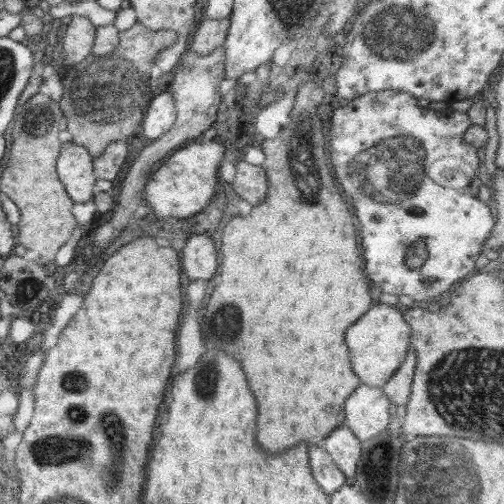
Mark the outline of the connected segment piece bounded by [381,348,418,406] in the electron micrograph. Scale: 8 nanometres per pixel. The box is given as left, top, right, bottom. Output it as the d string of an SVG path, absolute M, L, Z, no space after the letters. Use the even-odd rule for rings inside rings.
M410 348L398 371L381 387L391 403L397 404L397 406L404 406L409 401L416 364L418 363L414 349Z

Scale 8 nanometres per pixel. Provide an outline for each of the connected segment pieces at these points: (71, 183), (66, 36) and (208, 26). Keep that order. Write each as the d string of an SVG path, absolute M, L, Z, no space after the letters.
M72 141L61 144L57 158L57 173L68 196L76 203L93 200L93 188L97 176L93 171L93 156L79 144Z
M72 15L62 34L64 65L75 65L88 58L92 53L95 39L95 26L85 16Z
M201 16L198 30L192 36L190 50L200 54L200 56L207 56L216 47L222 47L229 29L229 19L213 19Z

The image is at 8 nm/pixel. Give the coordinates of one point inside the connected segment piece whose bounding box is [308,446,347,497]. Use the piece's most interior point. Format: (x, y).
(330, 478)

